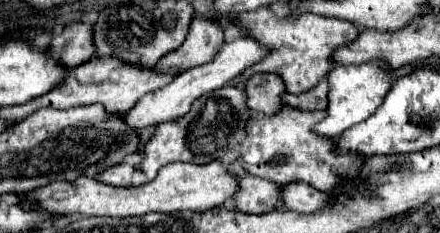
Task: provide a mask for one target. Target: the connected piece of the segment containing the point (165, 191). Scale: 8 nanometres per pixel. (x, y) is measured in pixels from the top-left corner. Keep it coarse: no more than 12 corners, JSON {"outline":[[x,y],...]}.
{"outline":[[220,160],[174,162],[142,186],[52,182],[24,208],[142,216],[206,212],[238,192]]}

